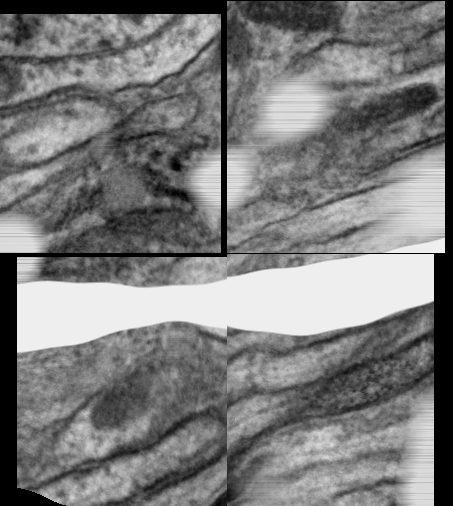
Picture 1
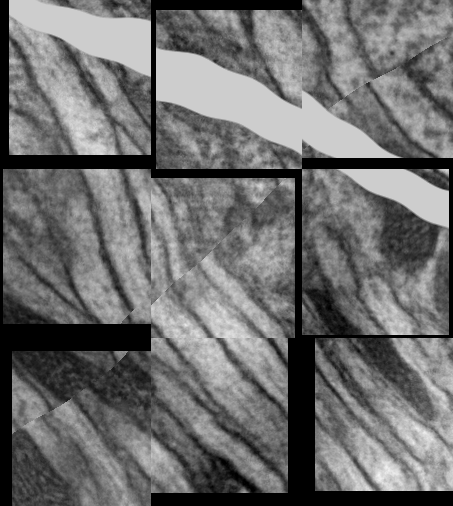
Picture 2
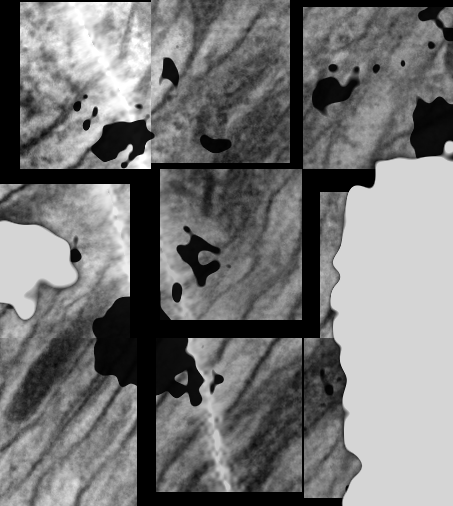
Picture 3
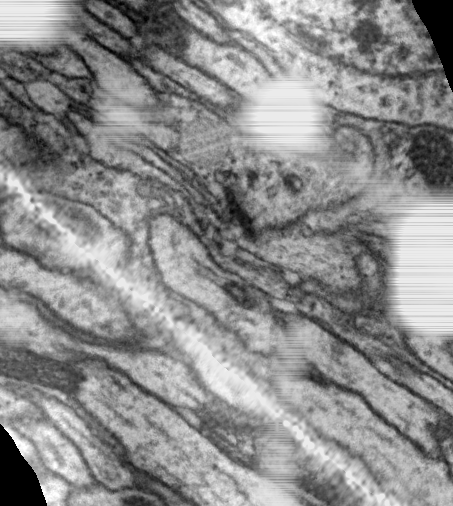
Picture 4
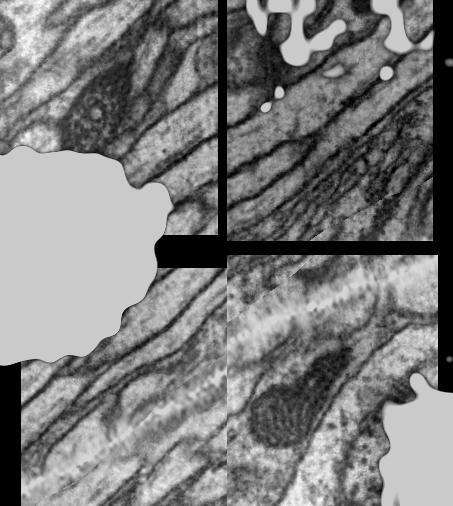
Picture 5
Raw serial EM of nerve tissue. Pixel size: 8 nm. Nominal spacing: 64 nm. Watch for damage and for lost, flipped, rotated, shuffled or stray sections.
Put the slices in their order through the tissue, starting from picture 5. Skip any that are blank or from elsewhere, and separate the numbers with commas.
5, 2, 3, 1, 4

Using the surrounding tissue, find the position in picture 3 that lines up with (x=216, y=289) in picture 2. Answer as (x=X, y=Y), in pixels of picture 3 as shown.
(x=243, y=258)

